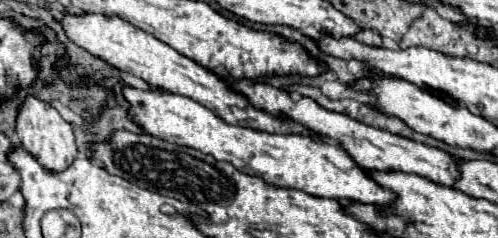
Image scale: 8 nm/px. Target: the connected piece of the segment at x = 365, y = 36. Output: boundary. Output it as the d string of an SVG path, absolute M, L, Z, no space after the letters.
M363 28L363 30L359 30L359 32L355 34L355 38L357 38L357 40L361 40L363 44L381 46L381 36L379 36L375 30L371 30L371 28Z

